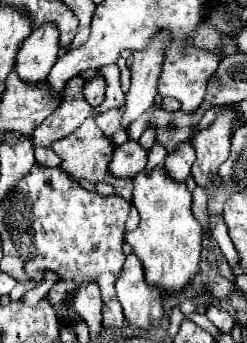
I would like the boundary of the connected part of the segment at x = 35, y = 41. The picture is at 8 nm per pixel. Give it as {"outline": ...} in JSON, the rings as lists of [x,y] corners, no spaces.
{"outline":[[[40,26],[24,40],[16,54],[16,74],[28,84],[38,84],[48,76],[48,70],[58,60],[58,30],[56,26]]]}

